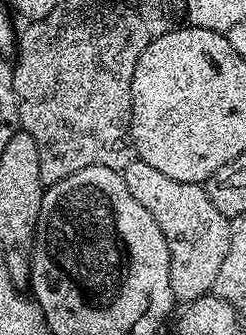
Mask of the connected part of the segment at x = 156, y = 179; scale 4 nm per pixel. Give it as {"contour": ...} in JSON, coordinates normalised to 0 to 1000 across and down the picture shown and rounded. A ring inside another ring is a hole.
{"contour":[[[573,478],[524,484],[512,504],[492,510],[492,525],[504,549],[520,549],[520,573],[537,573],[537,585],[553,585],[553,597],[585,609],[602,633],[618,633],[618,657],[634,657],[634,669],[650,669],[650,693],[667,693],[711,893],[752,907],[858,875],[878,848],[878,821],[911,791],[911,764],[927,764],[935,654],[878,624],[862,597],[846,597],[833,552],[699,537],[699,525],[667,525],[667,513]]]}

